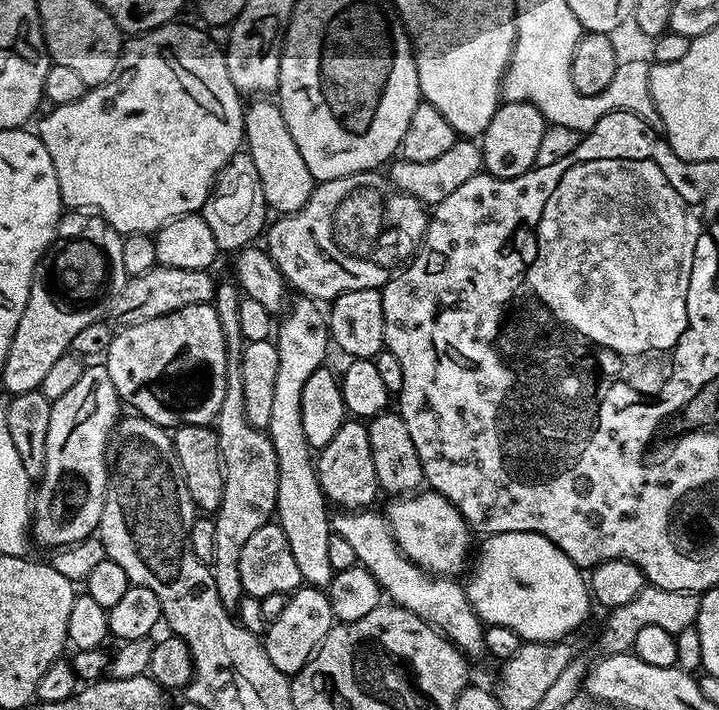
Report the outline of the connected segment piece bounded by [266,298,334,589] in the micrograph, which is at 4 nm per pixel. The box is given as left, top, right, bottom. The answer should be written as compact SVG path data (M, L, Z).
M296 298L291 301L290 307L283 313L282 319L284 321L279 321L278 327L274 332L274 343L276 349L278 350L278 379L274 382L274 407L273 413L270 414L270 422L267 426L267 433L272 437L274 442L274 450L278 454L278 498L276 499L276 516L278 517L278 523L280 529L286 534L286 542L290 542L290 550L294 553L294 562L298 562L298 570L300 571L301 581L305 585L311 586L313 588L323 588L327 589L329 583L331 583L333 578L333 570L330 564L330 538L334 535L334 529L332 526L332 521L330 519L330 509L329 501L324 495L322 486L320 485L320 479L316 473L316 466L314 463L314 449L309 446L306 442L306 433L302 430L302 394L304 393L304 387L306 386L306 378L310 378L310 374L314 374L314 370L325 367L326 361L324 360L328 356L328 348L330 349L330 333L328 330L328 317L326 315L325 309L317 301L310 300L307 298Z

